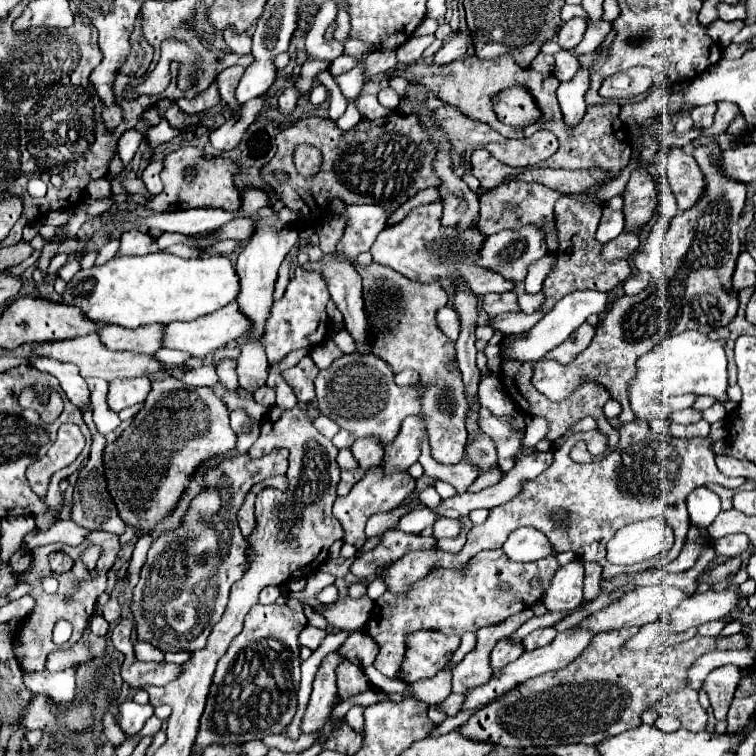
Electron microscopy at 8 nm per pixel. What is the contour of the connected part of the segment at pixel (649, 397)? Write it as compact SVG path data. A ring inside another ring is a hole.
M687 330L661 340L653 350L641 356L637 360L639 372L629 388L631 406L637 418L647 422L653 418L669 418L665 400L681 394L713 396L725 406L729 414L737 404L731 402L727 396L727 358L725 358L723 344L725 344L723 340L709 340L701 332Z

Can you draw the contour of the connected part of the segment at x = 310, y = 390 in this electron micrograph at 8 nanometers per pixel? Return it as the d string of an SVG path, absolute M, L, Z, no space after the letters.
M305 356L305 358L301 358L301 362L295 364L293 368L283 370L282 376L287 384L295 390L299 402L307 404L307 402L311 402L311 400L315 398L313 380L315 380L317 372L319 372L319 368L317 368L315 362L311 360L311 356Z

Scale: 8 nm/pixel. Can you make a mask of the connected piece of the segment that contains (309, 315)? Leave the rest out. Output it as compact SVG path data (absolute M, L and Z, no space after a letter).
M295 268L295 274L287 286L287 292L281 300L273 304L270 311L269 322L267 322L267 334L265 334L265 352L269 358L269 364L281 362L289 352L299 350L299 348L313 348L323 338L329 336L329 316L325 312L325 304L329 302L329 290L327 284L317 270L309 268Z

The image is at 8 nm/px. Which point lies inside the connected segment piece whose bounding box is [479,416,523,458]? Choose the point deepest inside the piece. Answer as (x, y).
(508, 442)

